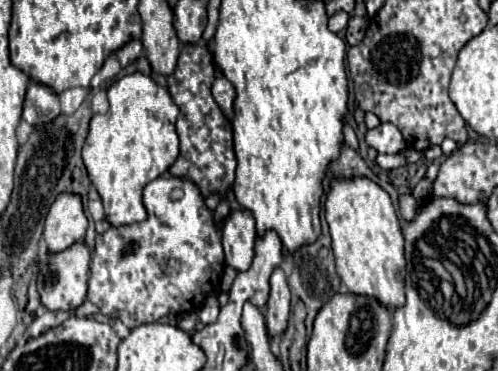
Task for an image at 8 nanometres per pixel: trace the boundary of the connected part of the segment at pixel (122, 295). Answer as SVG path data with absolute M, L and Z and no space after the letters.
M157 177L145 185L143 205L147 209L145 221L109 227L105 233L97 235L87 289L87 299L99 307L101 315L121 319L129 329L145 321L157 321L169 313L183 315L197 311L209 297L209 291L219 285L219 275L223 275L225 269L221 229L215 227L213 213L205 207L197 185L179 177Z

